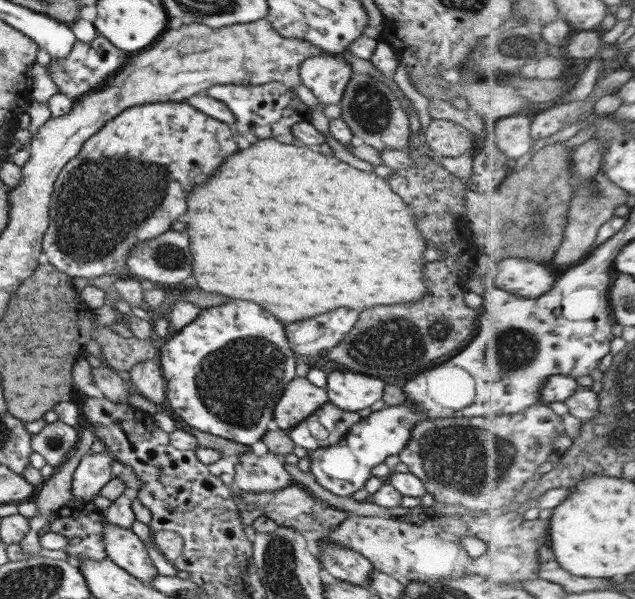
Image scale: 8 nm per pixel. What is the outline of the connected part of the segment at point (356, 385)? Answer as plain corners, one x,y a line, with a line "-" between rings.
334,370
327,376
328,400
343,409
357,413
371,408
382,399
386,383
382,378
369,377
353,371

